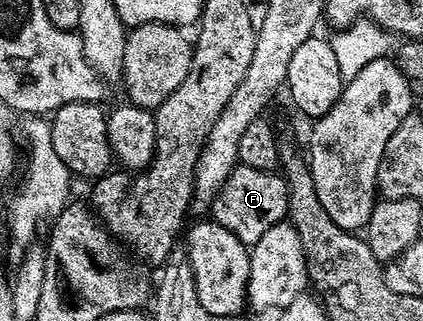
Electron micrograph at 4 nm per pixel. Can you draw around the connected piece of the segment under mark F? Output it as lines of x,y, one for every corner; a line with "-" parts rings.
239,164
225,178
215,201
209,205
209,212
216,224
225,226
229,234
250,246
258,242
269,226
280,223
287,216
287,193
287,182
282,175

